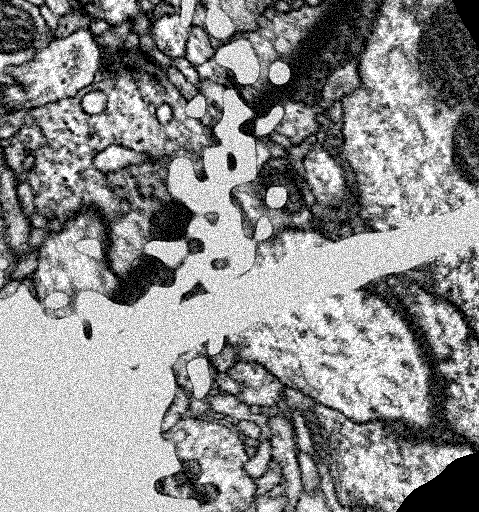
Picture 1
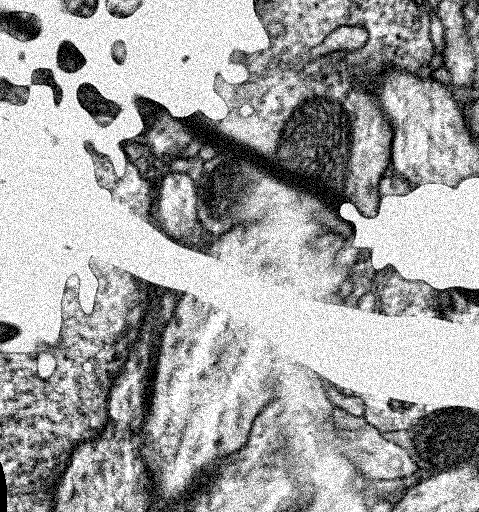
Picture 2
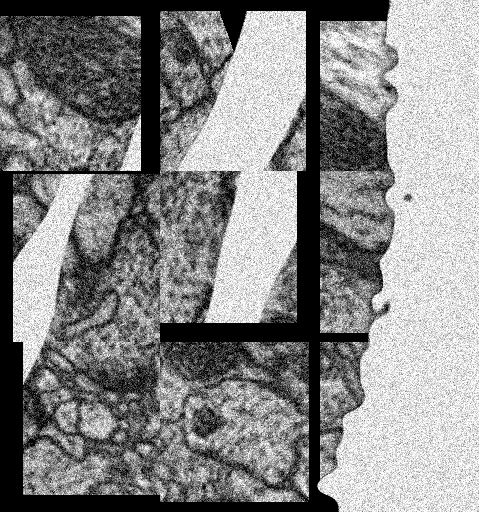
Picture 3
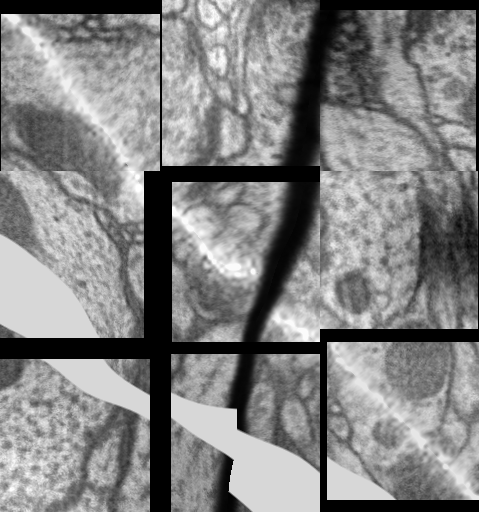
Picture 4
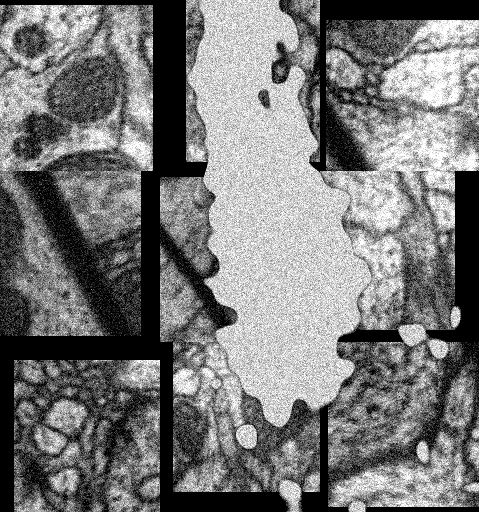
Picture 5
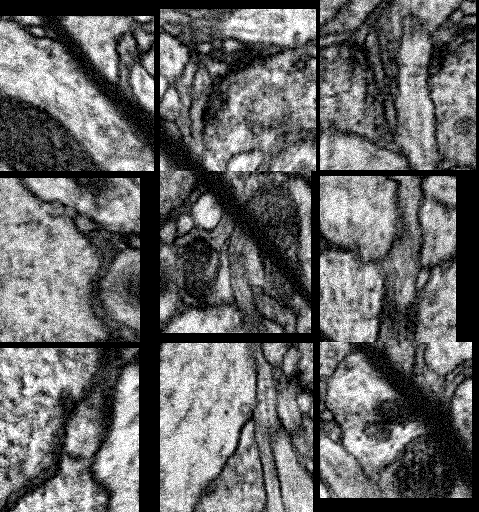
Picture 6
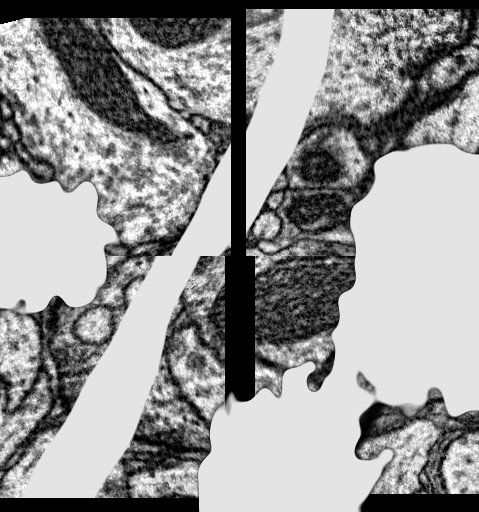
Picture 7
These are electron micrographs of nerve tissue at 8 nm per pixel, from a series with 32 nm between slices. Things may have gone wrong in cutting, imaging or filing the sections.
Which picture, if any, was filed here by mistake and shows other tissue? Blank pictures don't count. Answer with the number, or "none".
none

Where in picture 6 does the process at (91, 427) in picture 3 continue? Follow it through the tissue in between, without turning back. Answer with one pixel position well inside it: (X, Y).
(167, 53)

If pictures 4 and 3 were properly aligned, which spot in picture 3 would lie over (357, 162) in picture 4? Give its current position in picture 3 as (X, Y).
(49, 179)

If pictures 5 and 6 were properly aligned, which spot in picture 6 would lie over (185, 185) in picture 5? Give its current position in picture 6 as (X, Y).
(213, 312)

